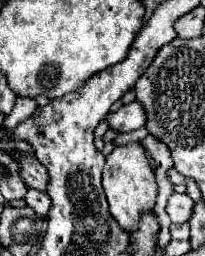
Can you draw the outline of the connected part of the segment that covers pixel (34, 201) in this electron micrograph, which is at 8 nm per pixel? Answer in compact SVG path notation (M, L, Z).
M29 188L27 196L25 196L25 202L27 206L31 206L39 216L47 216L47 210L51 206L49 202L49 196L45 192L37 192L35 188Z

